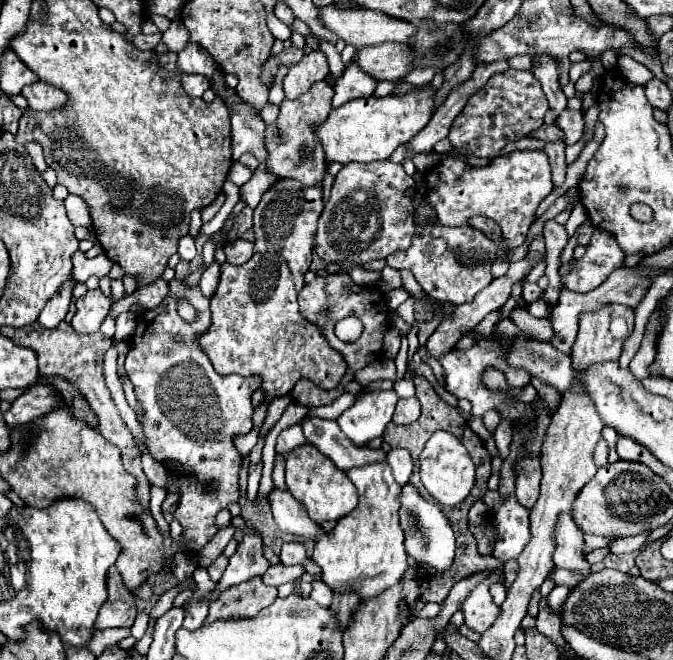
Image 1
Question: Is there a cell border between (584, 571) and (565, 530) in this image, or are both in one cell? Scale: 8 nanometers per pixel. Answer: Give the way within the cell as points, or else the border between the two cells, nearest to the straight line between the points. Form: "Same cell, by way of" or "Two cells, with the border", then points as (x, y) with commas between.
Same cell, by way of (569, 552)

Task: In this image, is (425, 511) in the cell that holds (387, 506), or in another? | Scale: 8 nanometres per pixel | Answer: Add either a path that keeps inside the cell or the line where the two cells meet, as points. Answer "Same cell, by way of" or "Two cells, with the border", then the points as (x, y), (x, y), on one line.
Two cells, with the border (401, 486), (401, 494), (399, 495), (399, 523), (402, 527), (402, 530), (404, 531), (404, 546), (406, 549), (406, 554), (409, 557)

